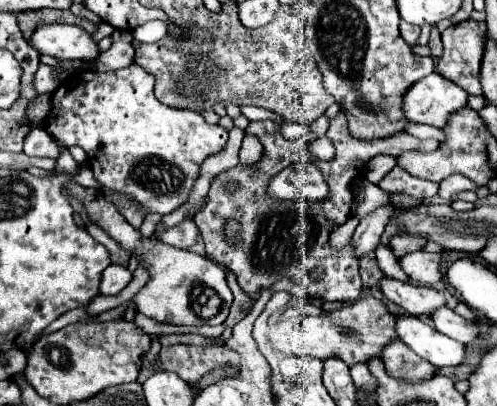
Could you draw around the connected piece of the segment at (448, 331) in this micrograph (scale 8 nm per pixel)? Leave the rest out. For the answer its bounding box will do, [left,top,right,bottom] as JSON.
[431,306,481,344]

